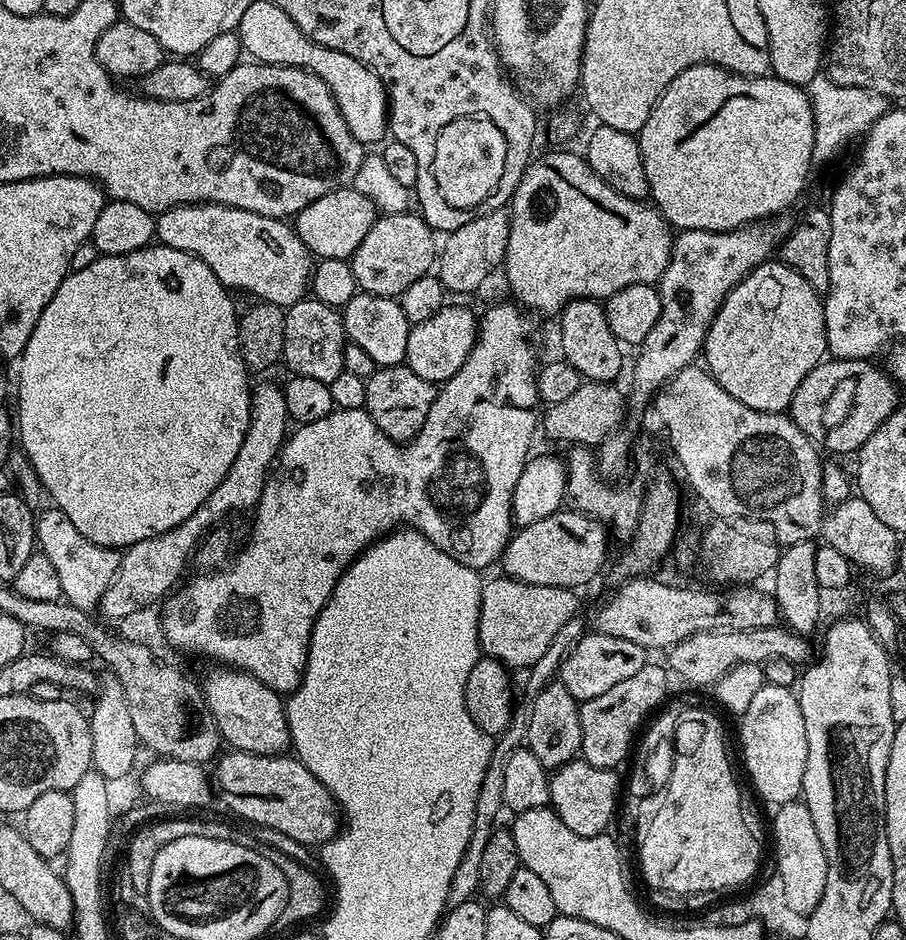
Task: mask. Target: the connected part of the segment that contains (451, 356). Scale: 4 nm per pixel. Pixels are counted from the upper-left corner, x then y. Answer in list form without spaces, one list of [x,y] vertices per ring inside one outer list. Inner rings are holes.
[[[451,304],[440,308],[438,314],[434,314],[434,318],[426,318],[426,322],[411,325],[408,329],[404,355],[408,368],[414,370],[418,378],[426,378],[437,386],[458,374],[458,370],[462,370],[462,362],[466,362],[470,350],[476,344],[477,317],[472,317],[470,309]]]

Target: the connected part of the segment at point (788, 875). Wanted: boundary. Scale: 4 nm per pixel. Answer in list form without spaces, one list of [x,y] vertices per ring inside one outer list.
[[[803,799],[791,800],[775,809],[776,817],[772,820],[772,848],[776,851],[776,866],[774,872],[782,876],[783,893],[786,903],[794,913],[807,917],[822,902],[822,890],[826,890],[826,850],[822,850],[822,841],[818,838],[818,830],[814,830],[814,818],[810,818],[810,810]]]

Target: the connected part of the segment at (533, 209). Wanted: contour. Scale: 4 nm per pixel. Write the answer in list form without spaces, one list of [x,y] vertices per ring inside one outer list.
[[[548,152],[541,160],[536,158],[529,163],[512,195],[510,201],[509,241],[506,244],[502,273],[504,272],[505,278],[508,279],[508,288],[512,291],[513,296],[511,296],[511,299],[517,305],[528,310],[533,308],[536,312],[552,312],[552,314],[556,314],[569,300],[587,298],[604,302],[607,301],[608,297],[618,294],[618,290],[626,290],[626,286],[634,286],[635,284],[655,285],[670,262],[673,239],[673,229],[655,207],[638,200],[631,200],[629,196],[622,194],[617,188],[613,188],[608,181],[602,179],[588,165],[588,161],[583,155],[575,156],[572,152]]]

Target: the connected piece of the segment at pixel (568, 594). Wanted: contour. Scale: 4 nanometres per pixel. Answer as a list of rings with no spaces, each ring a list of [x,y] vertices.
[[[497,574],[493,580],[485,579],[480,589],[480,617],[478,638],[485,657],[496,659],[509,669],[531,669],[550,642],[566,622],[577,615],[580,600],[571,588],[558,586],[534,586],[530,582],[513,580],[511,576]]]

